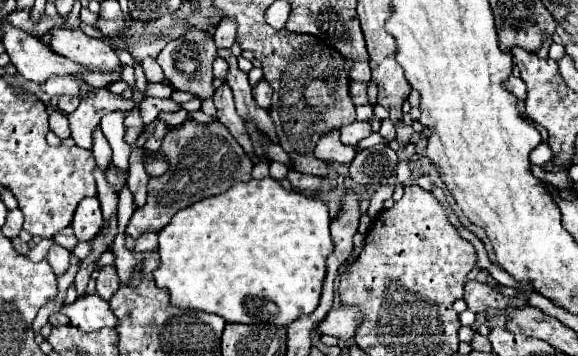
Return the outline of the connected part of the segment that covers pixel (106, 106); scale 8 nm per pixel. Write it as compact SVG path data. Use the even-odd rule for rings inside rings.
M98 88L94 96L86 96L76 108L76 112L68 116L76 146L84 150L92 150L94 130L100 126L100 118L114 110L120 110L124 116L128 116L134 108L136 108L134 100L126 100L122 96L110 94L106 88Z

